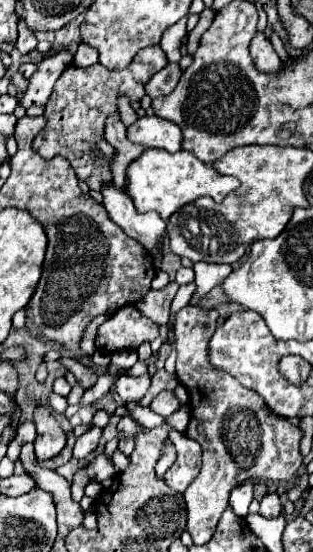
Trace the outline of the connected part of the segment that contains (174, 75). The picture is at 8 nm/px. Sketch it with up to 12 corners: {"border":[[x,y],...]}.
{"border":[[180,64],[166,68],[150,78],[146,94],[150,98],[170,94],[182,76]]}

